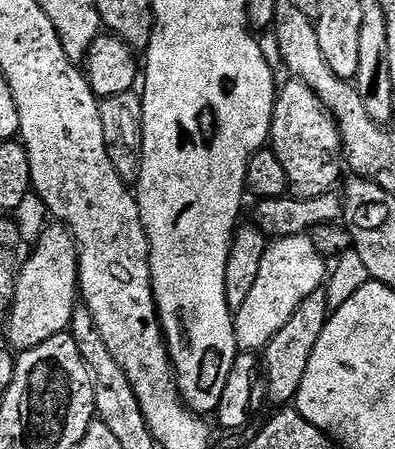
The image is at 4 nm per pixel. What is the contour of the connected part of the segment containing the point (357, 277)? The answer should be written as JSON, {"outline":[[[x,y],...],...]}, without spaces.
{"outline":[[[337,222],[315,227],[309,234],[274,239],[267,246],[264,261],[260,263],[260,277],[256,277],[256,285],[252,285],[252,294],[234,316],[234,332],[239,352],[261,352],[266,344],[272,341],[272,337],[276,337],[288,325],[288,321],[306,298],[323,290],[326,263],[322,260],[322,255],[326,259],[334,259],[347,251],[339,259],[330,279],[329,294],[333,304],[345,303],[361,290],[371,278],[364,261],[351,247],[349,231]]]}

